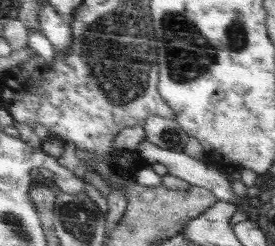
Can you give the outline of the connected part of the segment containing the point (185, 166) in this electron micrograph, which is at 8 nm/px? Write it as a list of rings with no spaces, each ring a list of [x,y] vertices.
[[[141,141],[136,148],[148,164],[161,163],[167,167],[167,172],[193,186],[209,189],[218,201],[229,202],[235,206],[245,204],[245,199],[240,200],[233,192],[231,183],[227,179],[225,169],[221,170],[213,165],[197,160],[185,152],[177,152],[161,148],[152,142]]]

